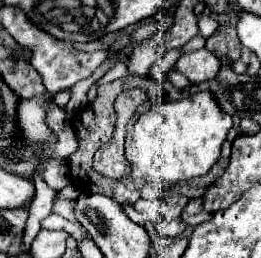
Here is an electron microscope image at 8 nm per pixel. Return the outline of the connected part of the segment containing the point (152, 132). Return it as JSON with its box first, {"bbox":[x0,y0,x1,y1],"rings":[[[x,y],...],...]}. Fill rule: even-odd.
{"bbox":[133,90,231,184],"rings":[[[207,90],[189,94],[173,104],[155,104],[133,126],[133,162],[145,176],[153,178],[155,174],[155,180],[167,180],[169,184],[201,176],[217,162],[231,126],[231,116],[215,106],[215,98]]]}

